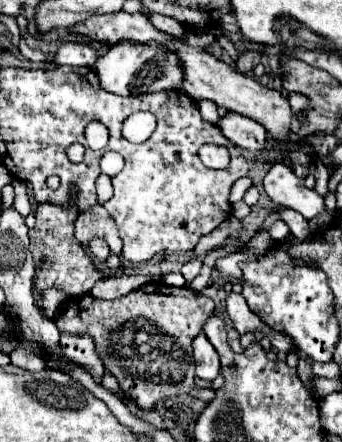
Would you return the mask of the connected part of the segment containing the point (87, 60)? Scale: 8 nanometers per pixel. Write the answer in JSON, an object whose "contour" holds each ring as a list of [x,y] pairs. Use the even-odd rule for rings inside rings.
{"contour":[[[68,42],[62,44],[54,64],[66,64],[66,66],[92,66],[98,60],[98,52],[94,48],[90,48],[88,44],[80,44],[80,42]]]}

